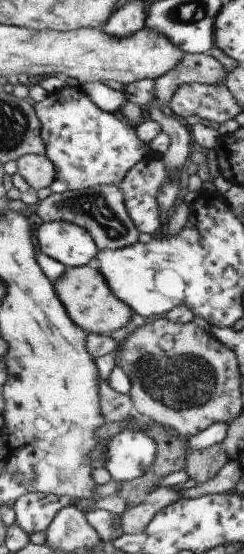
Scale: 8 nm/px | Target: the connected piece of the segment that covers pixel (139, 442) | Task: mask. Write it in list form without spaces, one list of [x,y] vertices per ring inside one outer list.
[[[124,429],[107,442],[101,466],[115,481],[129,481],[141,477],[156,462],[157,444],[145,431]]]

